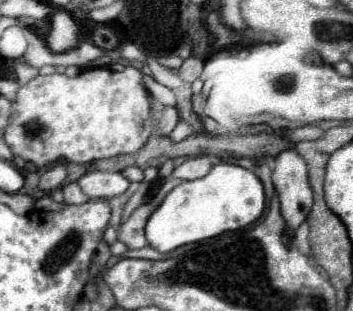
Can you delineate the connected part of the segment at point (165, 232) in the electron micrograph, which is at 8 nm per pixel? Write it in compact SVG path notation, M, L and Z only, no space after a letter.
M217 162L209 174L197 180L181 182L155 208L145 224L145 238L159 252L171 252L183 244L201 242L229 230L255 222L265 208L265 192L261 180L247 168Z

